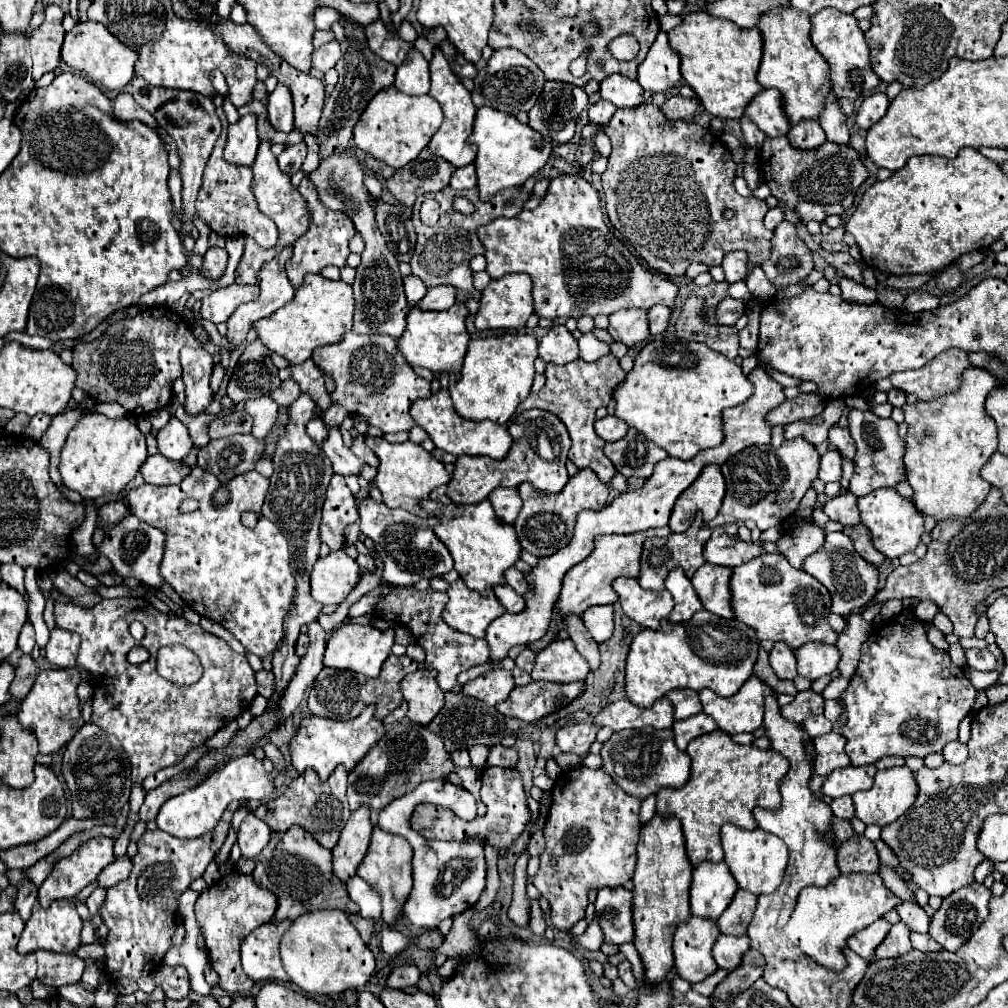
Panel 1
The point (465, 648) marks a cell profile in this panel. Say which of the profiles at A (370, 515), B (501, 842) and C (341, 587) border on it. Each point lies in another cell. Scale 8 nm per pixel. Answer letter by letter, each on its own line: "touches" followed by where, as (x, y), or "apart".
A: touches (404, 586)
B: apart
C: apart

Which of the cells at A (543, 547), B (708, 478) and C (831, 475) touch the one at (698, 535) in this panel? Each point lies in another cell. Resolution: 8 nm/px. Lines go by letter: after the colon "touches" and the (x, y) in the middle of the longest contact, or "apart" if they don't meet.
A: apart
B: touches (692, 523)
C: apart

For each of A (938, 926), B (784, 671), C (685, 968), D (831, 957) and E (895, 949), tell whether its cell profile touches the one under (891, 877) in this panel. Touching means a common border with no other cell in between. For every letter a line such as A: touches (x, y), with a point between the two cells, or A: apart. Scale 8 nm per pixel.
A: apart
B: apart
C: apart
D: touches (888, 888)
E: apart

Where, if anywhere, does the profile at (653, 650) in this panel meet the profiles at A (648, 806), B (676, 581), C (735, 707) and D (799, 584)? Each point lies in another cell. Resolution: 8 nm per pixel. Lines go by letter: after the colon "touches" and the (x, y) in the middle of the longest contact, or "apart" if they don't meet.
A: apart
B: touches (684, 621)
C: touches (724, 696)
D: touches (750, 627)

